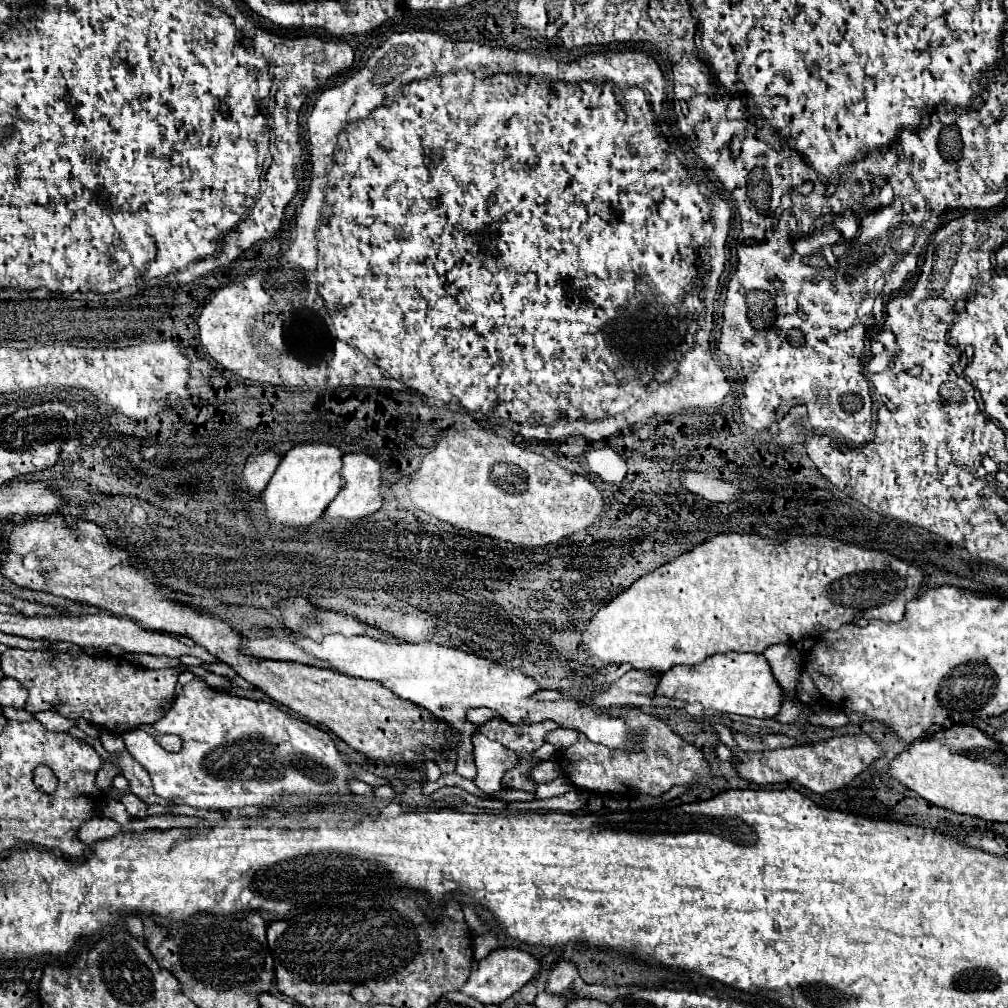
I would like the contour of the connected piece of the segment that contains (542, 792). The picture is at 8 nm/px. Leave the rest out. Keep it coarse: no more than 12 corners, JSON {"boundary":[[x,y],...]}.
{"boundary":[[565,776],[550,783],[538,784],[537,799],[551,798],[572,787]]}

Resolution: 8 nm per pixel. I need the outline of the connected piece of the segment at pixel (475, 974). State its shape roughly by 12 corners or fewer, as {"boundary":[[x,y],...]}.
{"boundary":[[512,947],[478,961],[458,991],[498,1005],[538,973],[540,963]]}

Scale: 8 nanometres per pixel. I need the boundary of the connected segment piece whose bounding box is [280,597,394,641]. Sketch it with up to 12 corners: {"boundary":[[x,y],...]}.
{"boundary":[[302,597],[288,599],[280,619],[290,631],[320,641],[328,633],[392,635],[354,617],[316,609]]}

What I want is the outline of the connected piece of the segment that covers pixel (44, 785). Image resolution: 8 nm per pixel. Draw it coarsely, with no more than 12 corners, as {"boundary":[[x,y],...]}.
{"boundary":[[48,765],[34,769],[34,785],[44,793],[54,793],[58,779]]}

